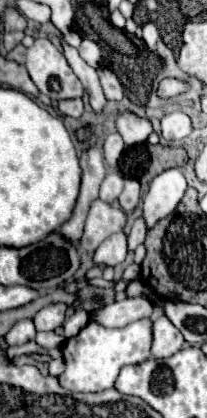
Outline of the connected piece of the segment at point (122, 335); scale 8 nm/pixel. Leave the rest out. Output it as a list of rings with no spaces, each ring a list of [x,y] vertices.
[[[141,318],[125,328],[103,328],[99,324],[89,322],[77,336],[63,342],[65,352],[65,372],[59,376],[63,388],[71,392],[101,392],[113,388],[119,370],[127,364],[145,362],[151,352],[151,320]]]

